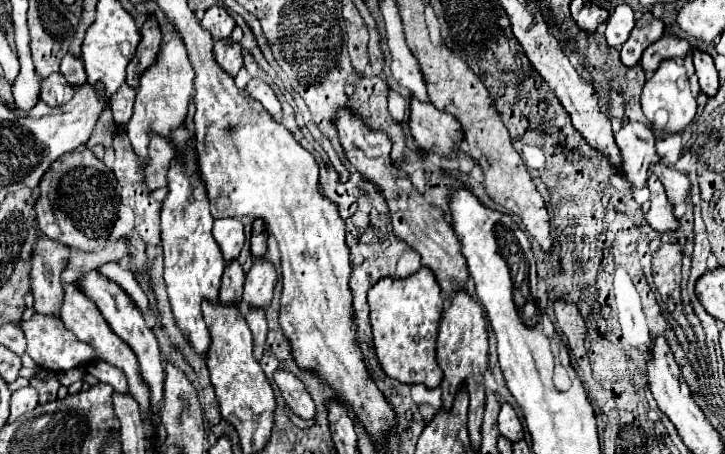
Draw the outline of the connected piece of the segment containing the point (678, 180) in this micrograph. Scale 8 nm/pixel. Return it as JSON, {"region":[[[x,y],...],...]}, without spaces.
{"region":[[[664,163],[652,165],[652,171],[662,181],[664,189],[666,189],[666,195],[668,195],[668,201],[674,207],[684,205],[688,201],[688,197],[690,197],[690,181],[688,181],[688,177],[684,173],[676,171],[676,169],[670,169]]]}

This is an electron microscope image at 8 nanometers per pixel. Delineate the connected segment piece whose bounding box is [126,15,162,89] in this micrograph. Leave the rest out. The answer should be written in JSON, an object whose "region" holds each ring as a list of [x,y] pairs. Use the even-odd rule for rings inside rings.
{"region":[[[148,15],[142,25],[142,41],[136,49],[134,59],[126,67],[126,83],[130,87],[134,87],[134,89],[138,87],[138,79],[140,79],[142,71],[154,61],[156,53],[160,51],[160,43],[162,43],[162,33],[160,33],[158,21],[154,15]]]}

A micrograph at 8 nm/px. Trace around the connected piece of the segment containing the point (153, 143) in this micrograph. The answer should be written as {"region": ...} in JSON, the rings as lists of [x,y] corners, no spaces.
{"region":[[[150,133],[148,159],[140,159],[142,161],[142,181],[146,181],[148,189],[166,187],[166,171],[174,155],[176,155],[174,147],[164,137]]]}

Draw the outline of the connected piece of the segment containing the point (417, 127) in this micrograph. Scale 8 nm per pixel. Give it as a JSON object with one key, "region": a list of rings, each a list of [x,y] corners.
{"region":[[[414,97],[410,99],[408,129],[420,149],[448,157],[454,155],[454,143],[462,137],[462,127],[452,115],[438,111],[432,103],[420,103]]]}

